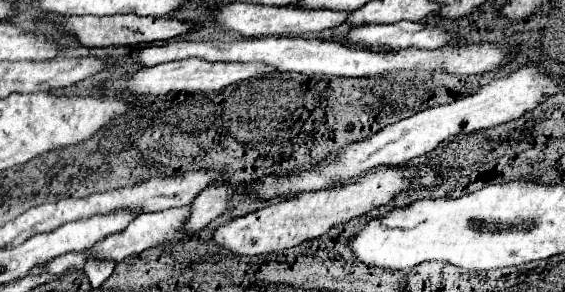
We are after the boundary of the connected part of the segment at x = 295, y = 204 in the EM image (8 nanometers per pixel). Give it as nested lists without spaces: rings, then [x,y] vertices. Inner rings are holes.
[[[424,165],[412,167],[412,169],[384,167],[378,171],[370,171],[362,175],[360,179],[356,179],[354,183],[346,183],[342,187],[316,191],[316,193],[302,193],[294,199],[278,201],[254,213],[234,217],[228,223],[214,229],[212,243],[238,255],[262,255],[262,253],[284,251],[284,249],[300,245],[306,239],[324,235],[336,223],[344,223],[348,219],[364,215],[376,205],[386,205],[392,197],[396,197],[400,191],[408,189],[410,185],[422,185],[422,187],[440,185],[440,177],[434,169],[424,167]]]

